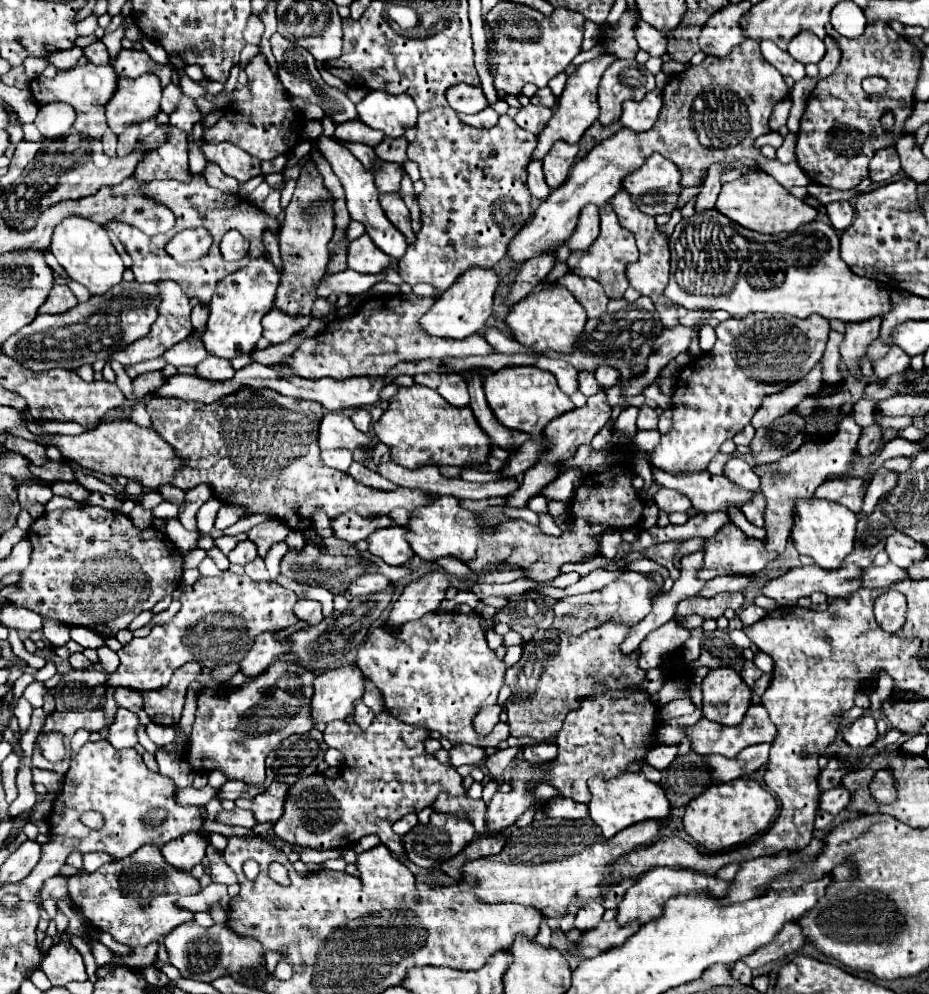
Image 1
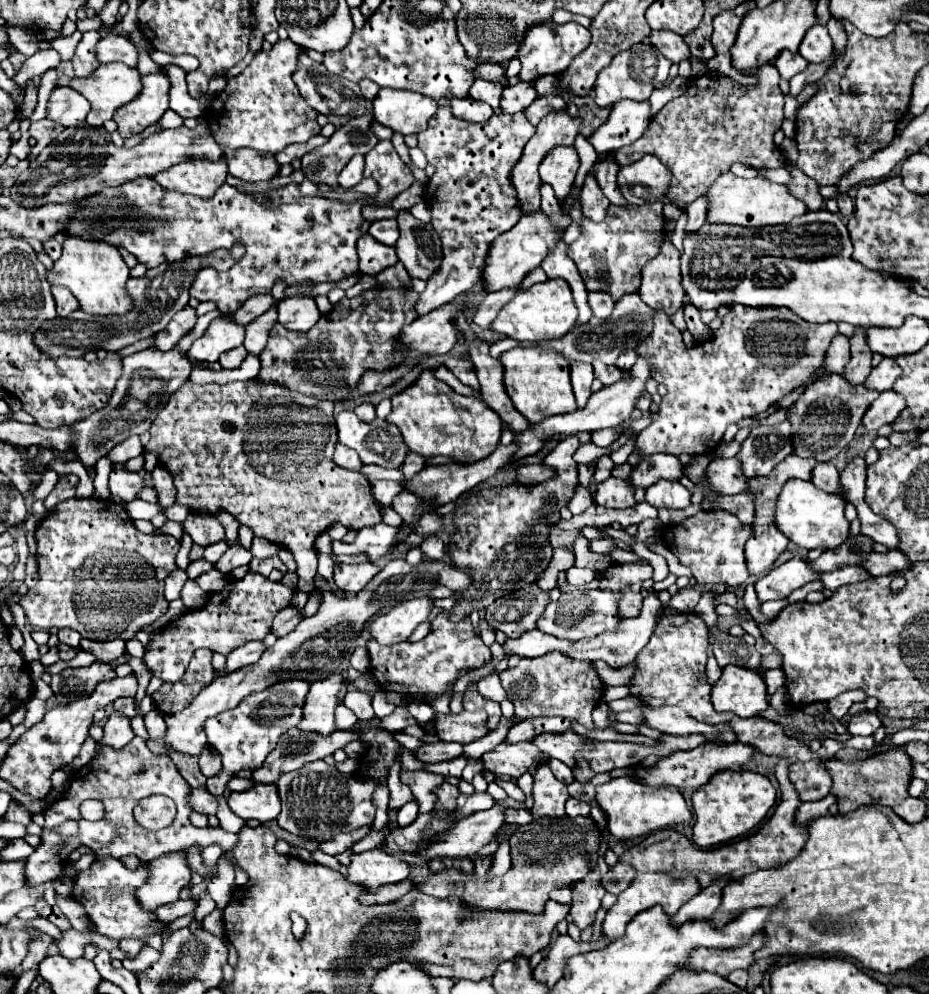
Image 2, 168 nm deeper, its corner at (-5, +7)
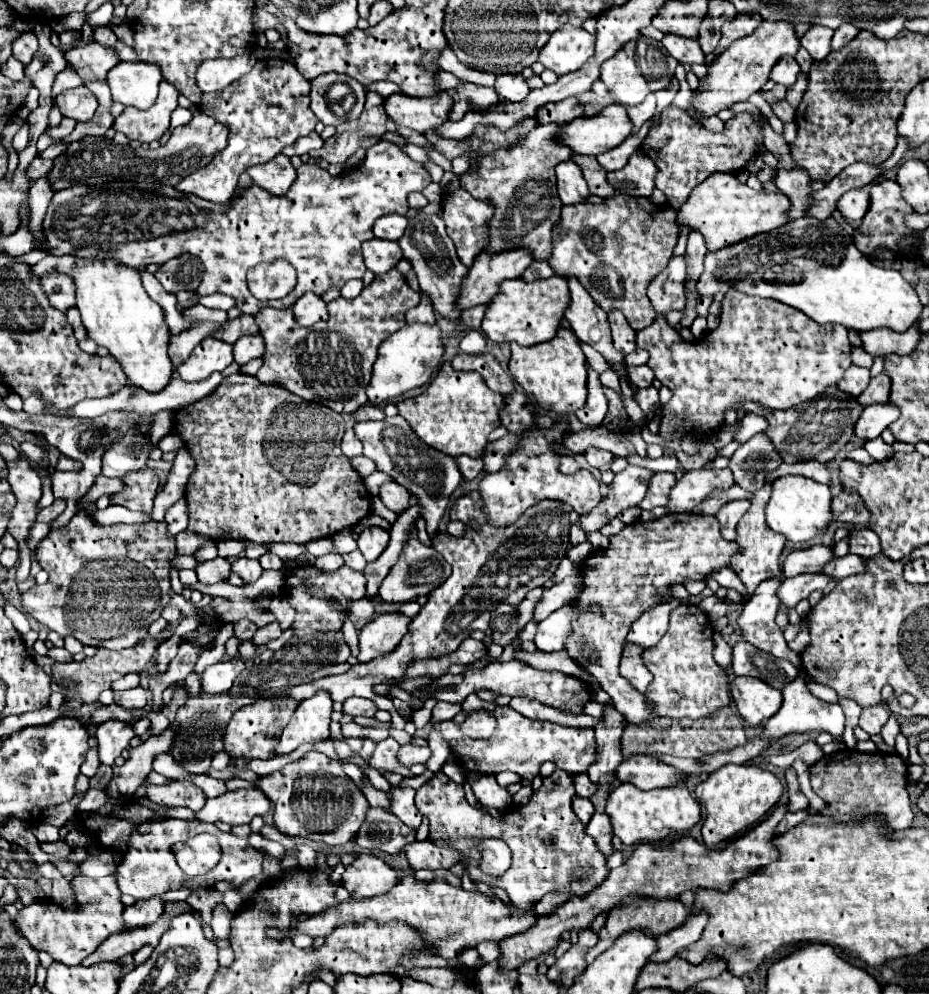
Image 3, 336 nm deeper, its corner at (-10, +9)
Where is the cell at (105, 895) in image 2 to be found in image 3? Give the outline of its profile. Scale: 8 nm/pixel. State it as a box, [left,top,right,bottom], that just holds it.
[15,875,123,965]

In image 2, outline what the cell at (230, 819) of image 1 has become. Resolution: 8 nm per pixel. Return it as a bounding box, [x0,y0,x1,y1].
[190,789,218,815]

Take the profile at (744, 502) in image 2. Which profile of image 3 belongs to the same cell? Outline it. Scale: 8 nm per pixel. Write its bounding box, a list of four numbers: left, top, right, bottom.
[717,501,749,541]

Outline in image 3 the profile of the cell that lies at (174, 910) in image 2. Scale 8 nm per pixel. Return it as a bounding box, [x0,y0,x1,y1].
[81,917,169,967]

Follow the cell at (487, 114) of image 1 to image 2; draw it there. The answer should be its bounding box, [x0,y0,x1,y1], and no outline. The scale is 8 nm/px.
[452,97,492,123]

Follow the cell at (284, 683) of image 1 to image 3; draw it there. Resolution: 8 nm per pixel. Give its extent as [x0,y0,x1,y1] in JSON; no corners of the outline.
[223,699,297,767]

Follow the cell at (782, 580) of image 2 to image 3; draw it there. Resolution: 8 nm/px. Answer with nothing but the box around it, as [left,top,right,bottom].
[737,577,799,667]

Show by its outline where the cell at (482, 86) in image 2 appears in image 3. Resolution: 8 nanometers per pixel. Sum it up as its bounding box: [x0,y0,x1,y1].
[495,73,531,101]

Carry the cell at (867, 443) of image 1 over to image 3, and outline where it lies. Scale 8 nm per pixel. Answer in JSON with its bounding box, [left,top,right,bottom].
[833,491,869,525]

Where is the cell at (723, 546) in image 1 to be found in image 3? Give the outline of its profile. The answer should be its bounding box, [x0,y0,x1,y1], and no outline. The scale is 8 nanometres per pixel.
[563,513,739,723]

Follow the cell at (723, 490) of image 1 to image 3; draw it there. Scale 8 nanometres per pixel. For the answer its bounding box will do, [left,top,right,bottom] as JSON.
[577,465,653,533]

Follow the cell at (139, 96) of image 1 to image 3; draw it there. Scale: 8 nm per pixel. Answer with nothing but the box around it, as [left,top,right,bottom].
[113,81,177,143]

